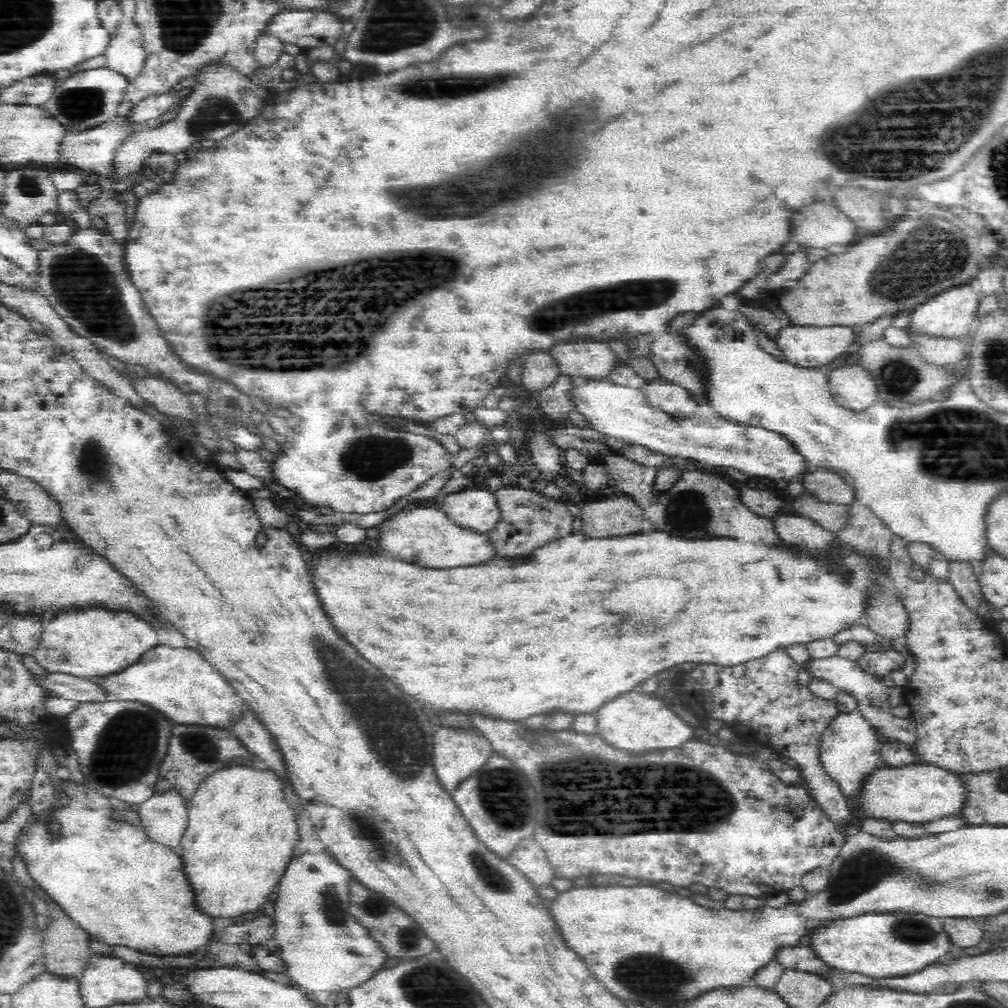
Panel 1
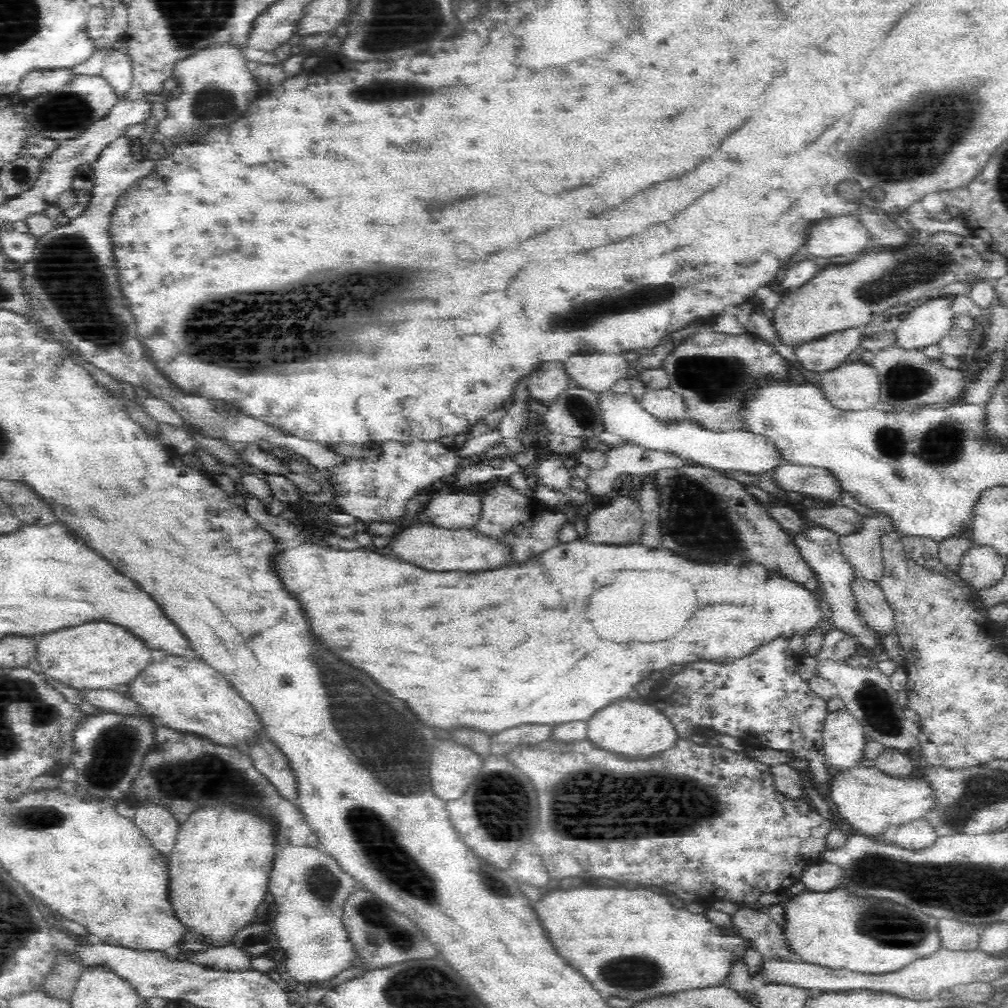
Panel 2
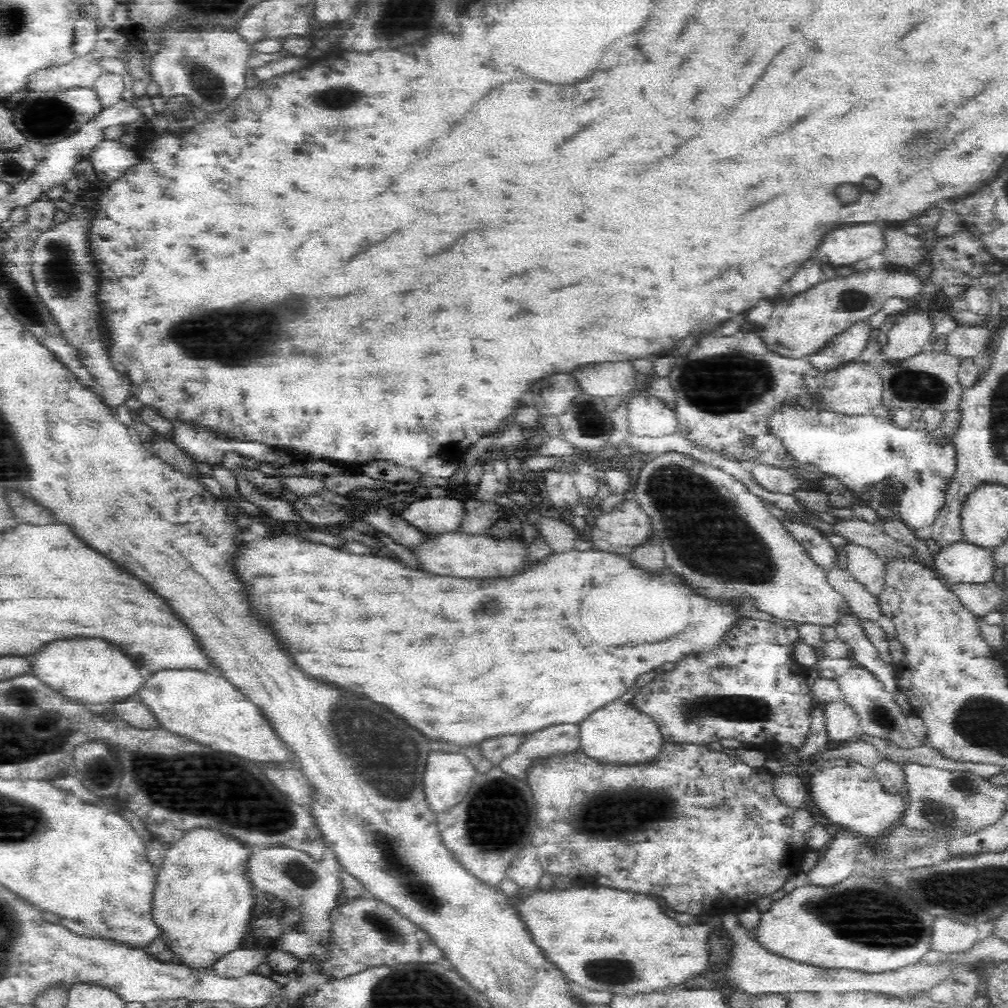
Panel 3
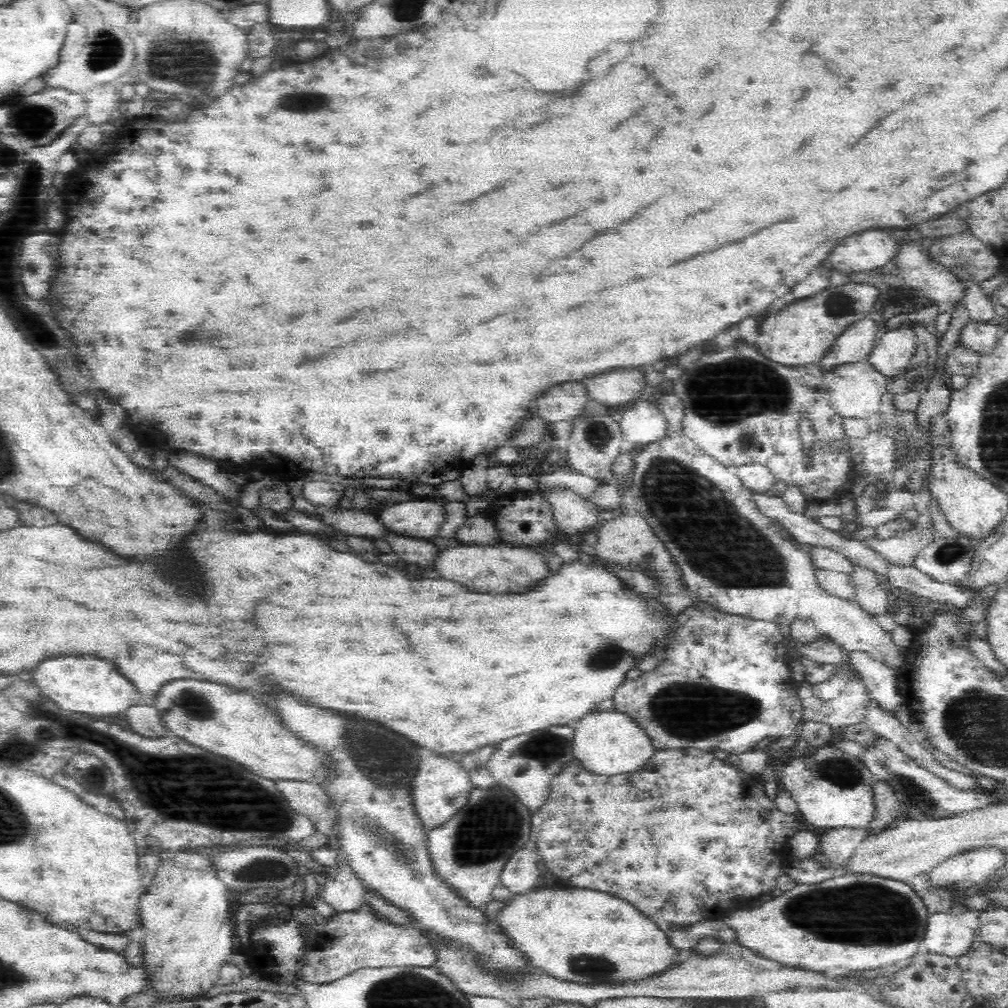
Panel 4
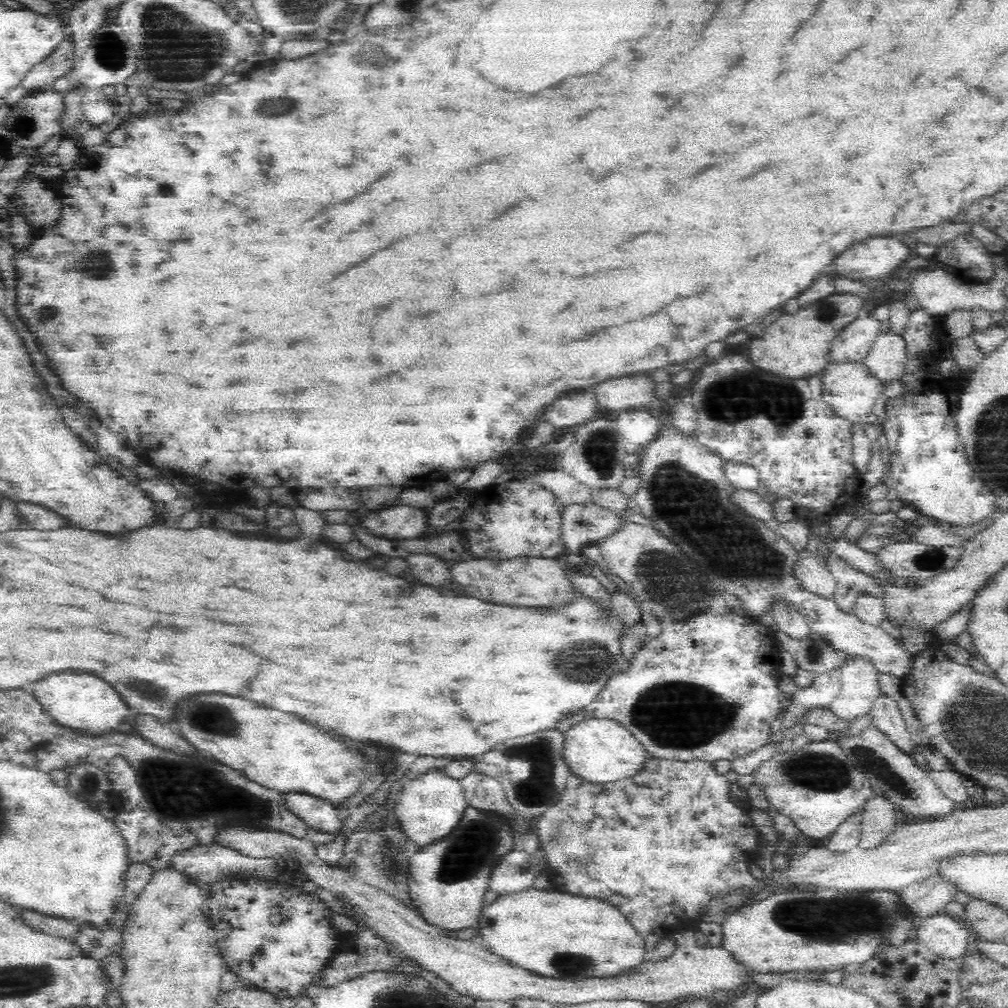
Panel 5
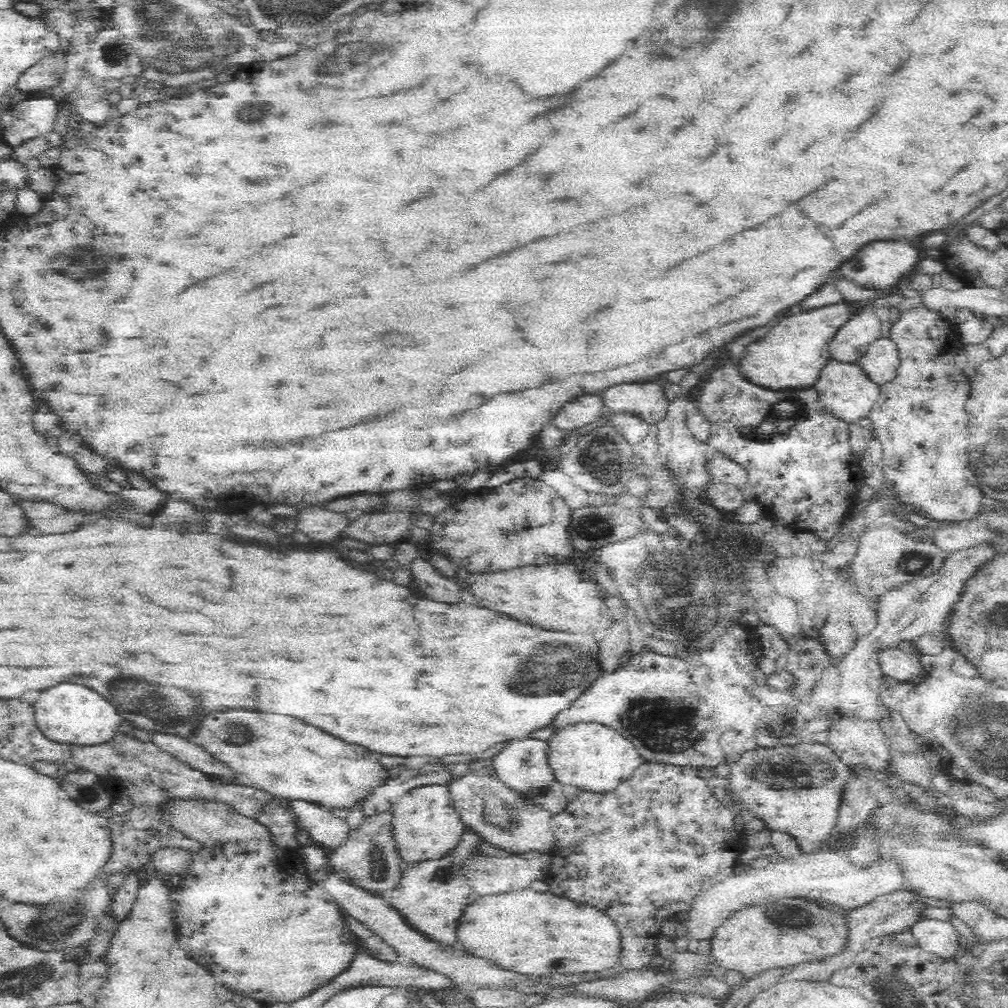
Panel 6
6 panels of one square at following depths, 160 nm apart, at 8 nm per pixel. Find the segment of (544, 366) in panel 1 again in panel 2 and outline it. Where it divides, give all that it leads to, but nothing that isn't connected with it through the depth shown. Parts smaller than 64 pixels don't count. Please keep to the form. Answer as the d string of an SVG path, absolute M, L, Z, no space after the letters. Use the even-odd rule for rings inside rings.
M552 363L534 372L534 376L526 380L526 386L534 400L550 408L562 398L564 392L574 387L574 383L563 363Z

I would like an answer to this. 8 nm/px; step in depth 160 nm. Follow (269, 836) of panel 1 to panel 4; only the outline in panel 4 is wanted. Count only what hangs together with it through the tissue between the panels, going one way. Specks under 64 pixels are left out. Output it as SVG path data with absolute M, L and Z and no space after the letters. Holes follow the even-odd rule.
M179 851L163 857L156 878L141 894L140 924L144 928L144 940L140 940L142 955L142 992L156 998L154 1006L172 1006L174 1003L194 1002L205 997L206 992L219 982L220 968L226 964L226 952L232 952L232 926L228 924L228 890L210 872L206 854Z

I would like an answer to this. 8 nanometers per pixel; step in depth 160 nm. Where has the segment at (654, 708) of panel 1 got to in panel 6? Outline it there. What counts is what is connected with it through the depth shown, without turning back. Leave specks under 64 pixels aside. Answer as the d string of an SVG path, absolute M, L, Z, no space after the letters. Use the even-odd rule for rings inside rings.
M572 720L568 724L562 724L552 728L552 731L544 735L545 758L547 770L550 770L551 778L555 782L567 787L575 793L580 790L610 794L620 790L621 784L628 783L637 774L637 770L647 763L645 756L642 756L637 746L621 731L612 726L598 721L590 720Z

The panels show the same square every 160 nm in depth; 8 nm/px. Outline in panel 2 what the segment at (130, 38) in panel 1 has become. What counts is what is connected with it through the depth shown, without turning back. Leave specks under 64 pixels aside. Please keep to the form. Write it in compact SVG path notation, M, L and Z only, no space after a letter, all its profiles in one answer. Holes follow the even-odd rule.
M114 51L94 67L98 75L108 83L108 87L112 87L114 98L119 101L124 99L132 82L131 59L127 55Z

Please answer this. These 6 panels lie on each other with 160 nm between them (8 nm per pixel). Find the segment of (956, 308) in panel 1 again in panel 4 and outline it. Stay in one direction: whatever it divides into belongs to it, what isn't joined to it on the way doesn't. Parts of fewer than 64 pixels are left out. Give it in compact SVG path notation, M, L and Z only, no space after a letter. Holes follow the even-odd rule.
M905 323L895 330L886 331L875 342L876 346L866 360L880 374L888 378L898 378L906 370L919 343L914 334L913 324Z

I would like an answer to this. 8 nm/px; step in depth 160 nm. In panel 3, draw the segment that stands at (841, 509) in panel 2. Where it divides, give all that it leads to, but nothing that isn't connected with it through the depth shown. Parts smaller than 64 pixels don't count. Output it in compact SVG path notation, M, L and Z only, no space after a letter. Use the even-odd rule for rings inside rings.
M860 519L838 520L834 525L836 534L842 535L858 546L874 551L878 558L887 566L898 559L912 561L922 567L927 563L915 544L904 544L901 540L886 534L881 526Z

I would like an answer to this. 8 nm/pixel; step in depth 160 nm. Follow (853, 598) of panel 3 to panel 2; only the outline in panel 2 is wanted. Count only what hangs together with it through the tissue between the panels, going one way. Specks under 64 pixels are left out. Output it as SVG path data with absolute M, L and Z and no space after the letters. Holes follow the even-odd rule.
M855 577L850 580L850 591L868 626L882 635L888 634L894 627L894 614L877 583Z

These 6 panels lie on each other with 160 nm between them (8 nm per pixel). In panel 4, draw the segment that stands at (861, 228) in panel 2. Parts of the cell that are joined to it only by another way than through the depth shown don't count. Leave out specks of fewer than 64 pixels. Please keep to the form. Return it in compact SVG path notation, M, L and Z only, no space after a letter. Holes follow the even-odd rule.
M874 230L864 232L858 236L850 236L850 240L844 240L832 254L828 264L832 269L844 274L850 272L878 271L880 266L888 264L900 254L901 245L896 236Z

